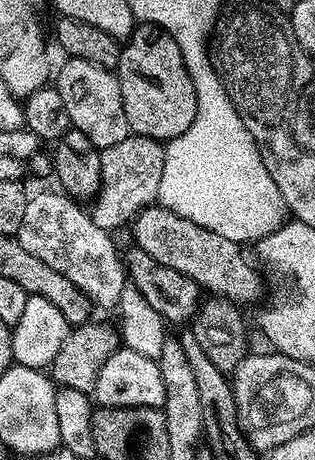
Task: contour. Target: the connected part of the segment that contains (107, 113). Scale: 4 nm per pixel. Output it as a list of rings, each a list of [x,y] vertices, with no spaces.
[[[71,57],[63,61],[65,63],[61,65],[60,72],[57,75],[55,72],[54,88],[62,97],[71,126],[86,133],[86,137],[90,137],[90,141],[94,141],[98,149],[118,145],[118,141],[126,141],[130,132],[126,109],[122,109],[122,89],[116,80],[115,70]]]

